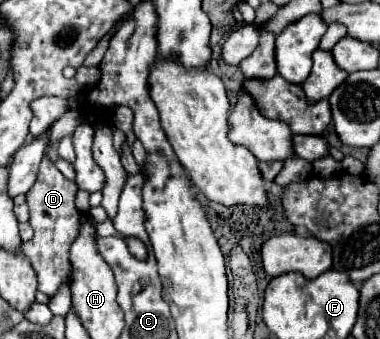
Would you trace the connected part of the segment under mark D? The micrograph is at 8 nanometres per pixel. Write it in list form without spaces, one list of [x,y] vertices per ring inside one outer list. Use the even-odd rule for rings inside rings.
[[[42,158],[38,178],[34,186],[26,192],[26,204],[30,208],[30,224],[34,228],[34,238],[22,244],[22,252],[28,256],[36,276],[38,276],[38,290],[54,296],[64,282],[70,282],[72,266],[70,266],[70,244],[78,238],[82,226],[82,212],[74,206],[74,196],[78,188],[74,180],[68,180],[52,160]]]

